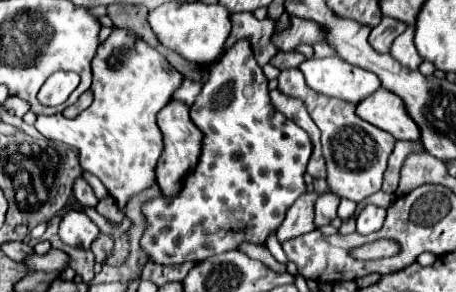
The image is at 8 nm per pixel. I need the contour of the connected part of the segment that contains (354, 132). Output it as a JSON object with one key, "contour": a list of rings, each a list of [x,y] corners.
{"contour":[[[285,69],[279,73],[279,89],[289,97],[299,97],[307,109],[311,119],[321,129],[321,145],[323,145],[323,159],[327,165],[327,185],[331,193],[343,193],[347,199],[361,203],[369,195],[381,189],[383,173],[387,169],[387,159],[393,151],[395,137],[355,113],[355,103],[319,95],[311,91],[305,83],[305,77],[299,69]]]}

